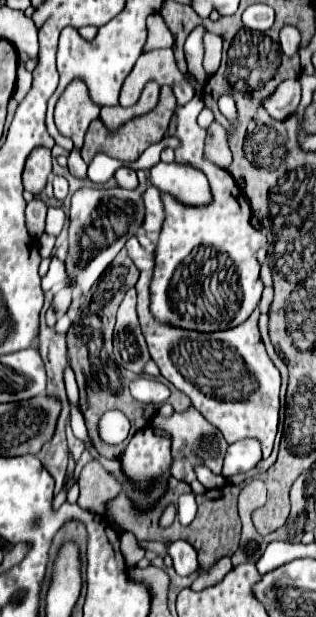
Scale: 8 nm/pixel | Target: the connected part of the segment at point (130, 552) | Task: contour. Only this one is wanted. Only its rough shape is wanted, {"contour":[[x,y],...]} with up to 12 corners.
{"contour":[[129,531],[121,533],[121,551],[127,565],[135,567],[145,549]]}

